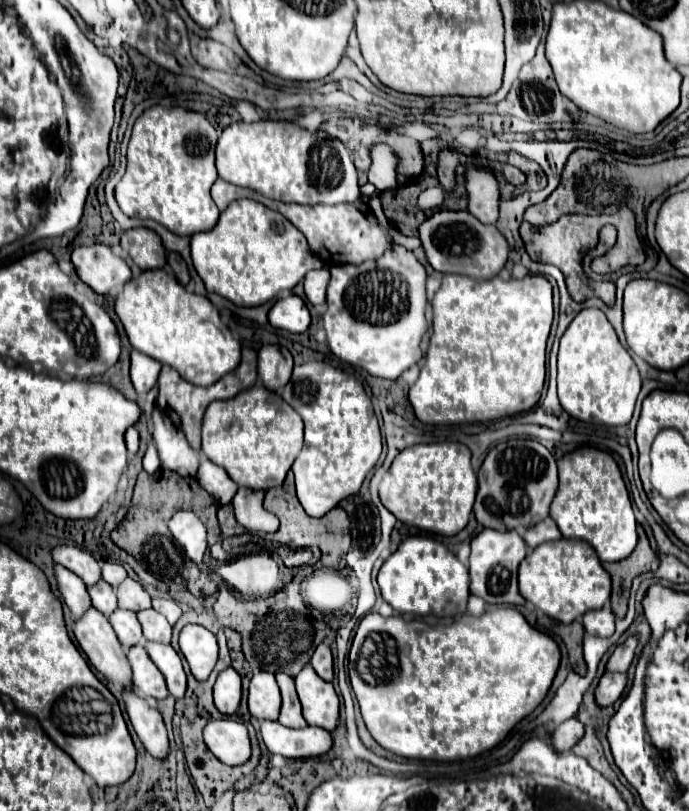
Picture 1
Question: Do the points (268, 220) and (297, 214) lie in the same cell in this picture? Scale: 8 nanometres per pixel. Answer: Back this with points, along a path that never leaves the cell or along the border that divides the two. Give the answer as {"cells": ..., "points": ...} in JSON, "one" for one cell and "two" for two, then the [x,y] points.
{"cells":"two","points":[[220,212],[223,212],[237,199],[254,199],[289,219],[305,235],[309,247],[317,257],[321,258],[323,263]]}

